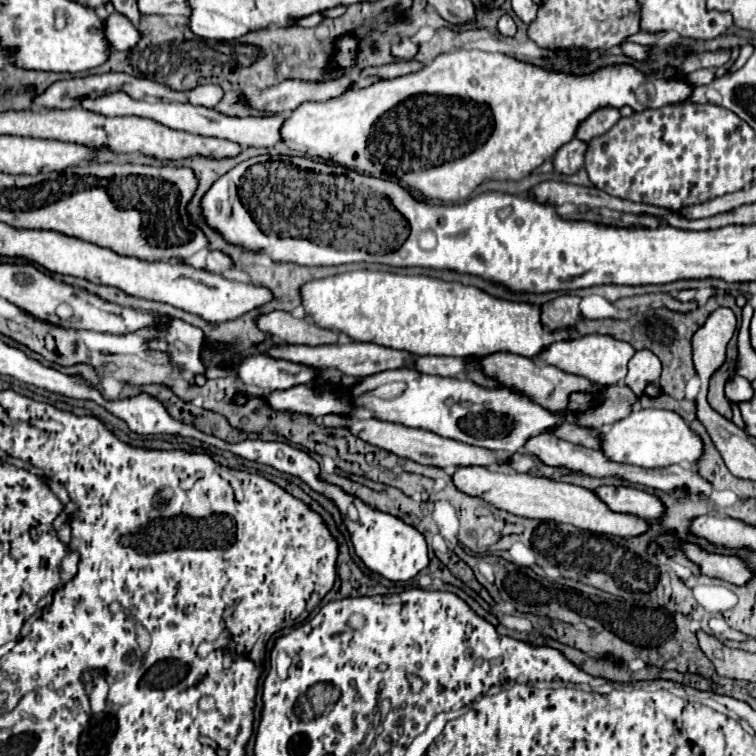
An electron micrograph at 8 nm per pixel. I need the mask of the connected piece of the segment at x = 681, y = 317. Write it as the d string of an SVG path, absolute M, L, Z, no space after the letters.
M722 294L722 296L712 296L708 298L708 302L704 306L698 306L696 310L692 312L672 312L668 308L648 308L644 314L634 314L626 320L616 320L616 318L600 318L600 320L590 320L590 318L580 318L578 324L574 326L578 334L608 334L608 336L614 336L618 340L624 340L624 342L630 342L636 350L640 348L648 348L652 350L660 362L662 362L662 376L660 376L660 388L676 398L676 400L682 400L684 398L684 386L686 382L696 374L692 372L692 344L690 344L690 338L692 338L692 332L696 332L696 328L700 328L700 324L704 324L704 320L708 318L708 312L720 308L720 306L728 306L732 308L736 314L740 312L734 298L728 296L728 294Z

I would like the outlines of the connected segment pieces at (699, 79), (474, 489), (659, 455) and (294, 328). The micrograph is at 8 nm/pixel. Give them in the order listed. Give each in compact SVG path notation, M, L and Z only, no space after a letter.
M706 68L696 70L696 72L690 72L690 74L686 76L686 84L688 84L688 86L702 86L702 84L710 84L712 80L714 80L714 74L712 74L710 70L706 70Z
M458 466L452 474L454 486L468 494L478 496L486 500L488 504L512 512L516 516L536 518L536 520L554 520L554 522L566 522L582 530L590 532L606 532L614 536L638 536L646 532L648 524L640 520L638 516L620 516L612 512L602 500L596 500L590 490L556 482L556 480L544 480L542 476L532 474L520 474L520 472L508 472L506 468L486 468L486 466Z
M636 408L630 416L614 422L606 432L600 432L598 438L600 450L608 460L642 468L662 468L678 462L696 464L702 452L700 438L688 428L688 424L676 412L662 408Z
M282 310L258 314L254 318L254 322L262 332L266 332L282 342L288 342L288 344L320 346L320 344L336 344L340 338L338 332L332 332L332 330L320 328L316 324L310 324L306 320L294 318L292 314L282 312Z

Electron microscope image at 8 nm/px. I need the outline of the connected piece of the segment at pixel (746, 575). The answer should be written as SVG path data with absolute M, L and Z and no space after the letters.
M684 544L684 552L692 562L696 562L702 568L702 574L710 578L722 578L732 584L746 584L752 578L752 572L748 572L748 566L736 558L736 556L722 556L722 554L706 554L694 544Z

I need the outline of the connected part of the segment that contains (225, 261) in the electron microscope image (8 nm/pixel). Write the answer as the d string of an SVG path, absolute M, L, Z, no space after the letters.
M214 250L208 254L208 270L216 270L216 272L224 272L232 266L232 260L228 256L224 256L222 252Z

